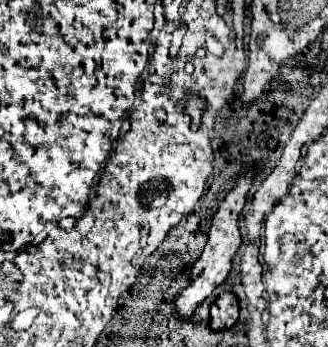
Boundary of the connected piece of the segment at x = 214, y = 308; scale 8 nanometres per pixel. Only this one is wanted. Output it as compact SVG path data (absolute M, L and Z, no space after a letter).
M231 291L219 293L215 303L211 305L211 327L215 331L229 329L239 317L239 299Z

